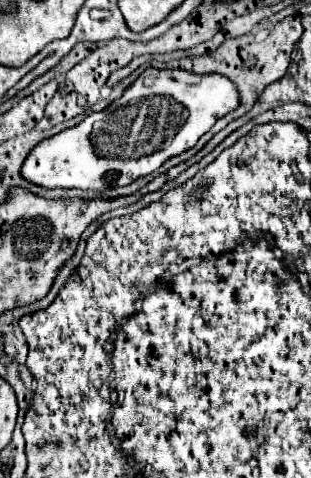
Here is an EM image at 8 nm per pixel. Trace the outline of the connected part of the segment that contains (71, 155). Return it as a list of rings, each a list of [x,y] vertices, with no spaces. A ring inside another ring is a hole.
[[[148,68],[108,108],[104,108],[102,112],[92,112],[80,124],[76,124],[68,130],[62,130],[62,132],[46,138],[46,140],[42,140],[40,144],[36,144],[32,148],[32,152],[28,154],[28,158],[24,160],[24,164],[20,168],[20,176],[24,180],[36,184],[36,186],[42,186],[42,188],[66,188],[66,190],[78,188],[78,190],[102,192],[102,190],[112,188],[112,186],[128,186],[136,178],[158,170],[170,156],[178,156],[184,150],[192,148],[198,142],[198,138],[214,126],[216,118],[228,114],[236,106],[238,106],[236,86],[220,74],[200,76],[200,74],[186,72],[186,70],[154,70],[154,68]],[[164,98],[174,100],[176,104],[184,106],[186,110],[182,114],[172,112],[170,102],[166,102],[166,106],[160,102]],[[140,110],[142,110],[142,114],[146,114],[150,110],[150,114],[154,114],[154,116],[134,118],[136,112],[140,112]]]

